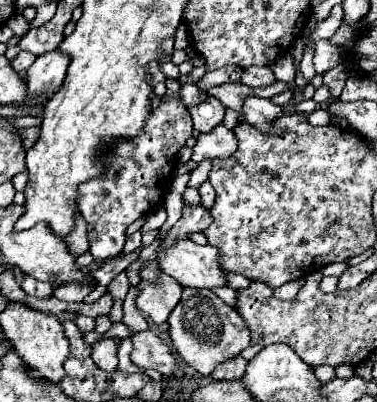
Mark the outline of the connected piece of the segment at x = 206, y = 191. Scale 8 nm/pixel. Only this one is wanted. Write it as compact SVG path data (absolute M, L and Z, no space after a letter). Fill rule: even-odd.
M206 181L198 188L198 191L201 197L202 206L210 209L214 205L216 199L214 188Z

